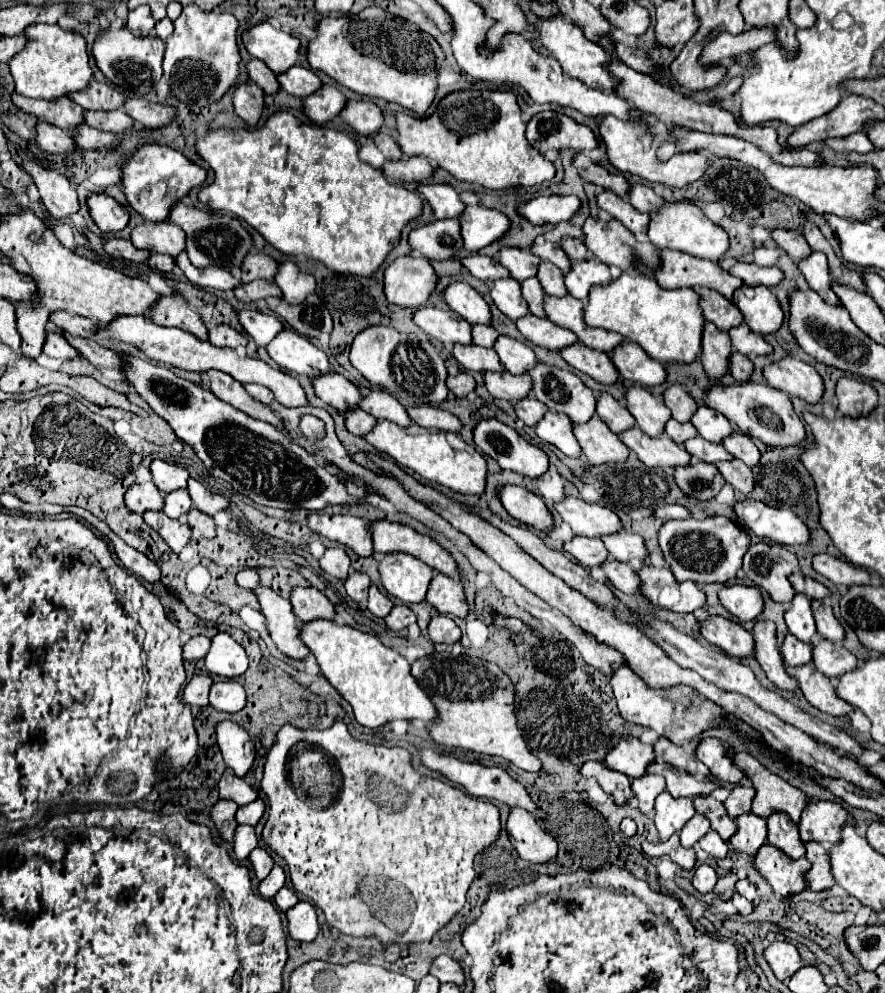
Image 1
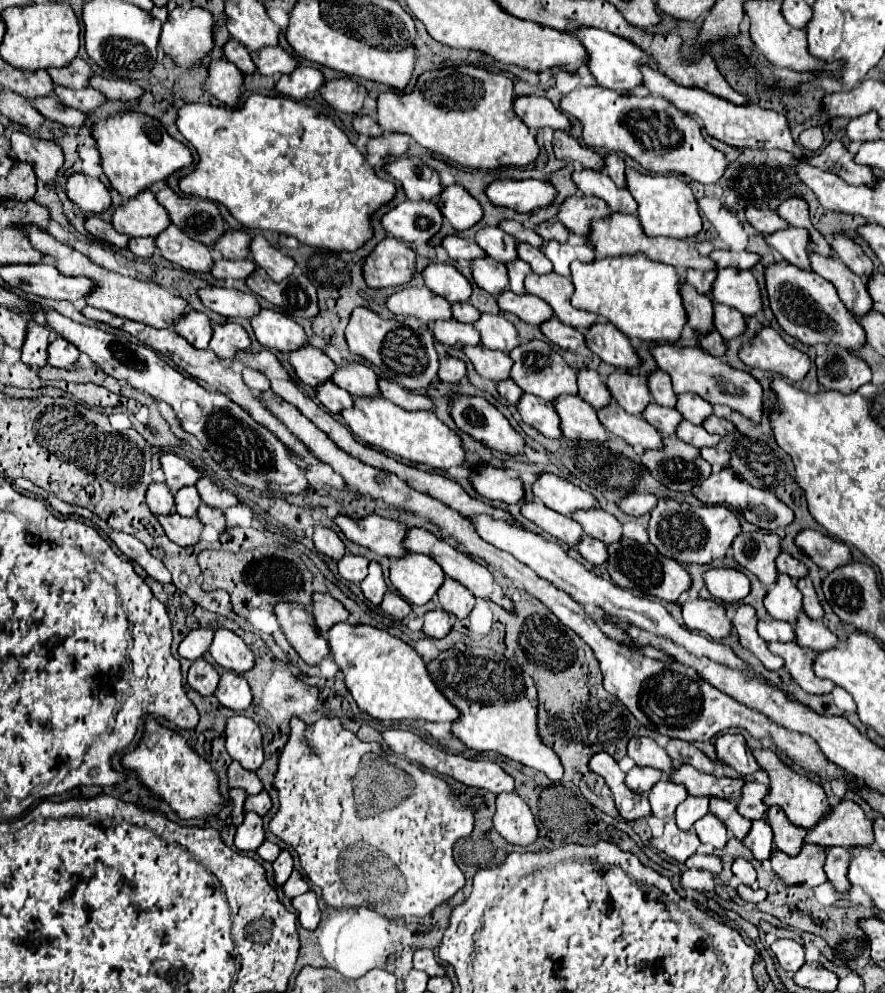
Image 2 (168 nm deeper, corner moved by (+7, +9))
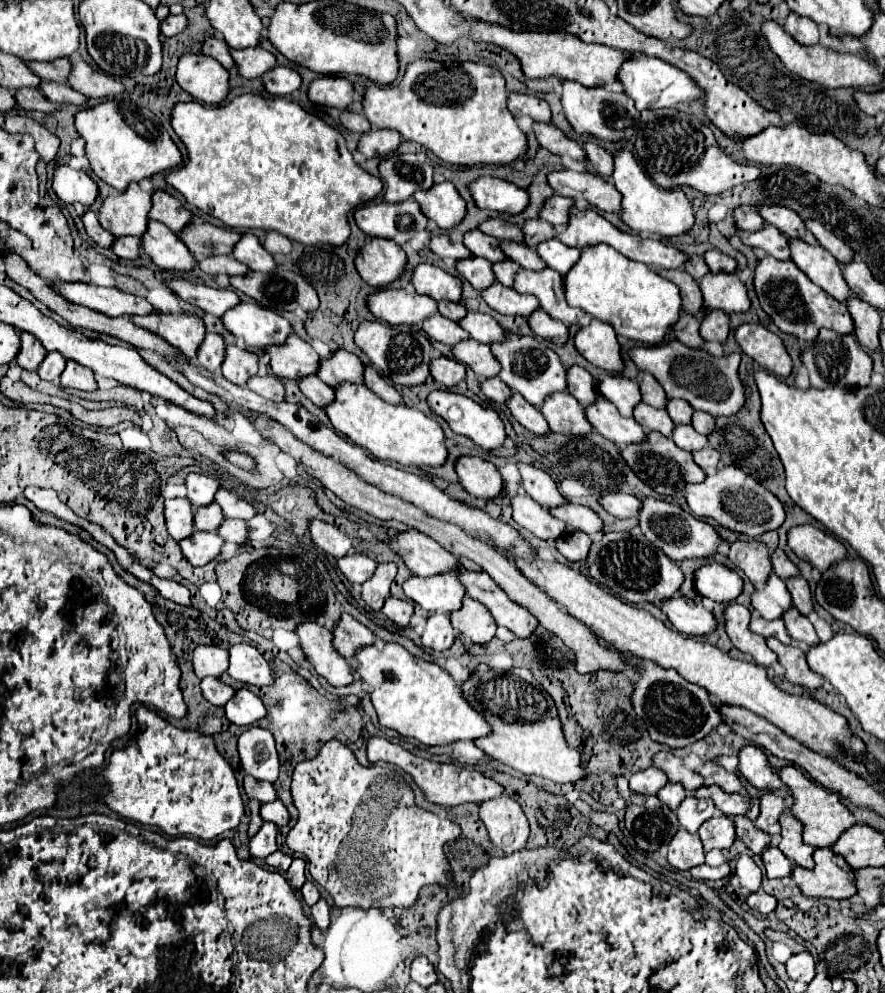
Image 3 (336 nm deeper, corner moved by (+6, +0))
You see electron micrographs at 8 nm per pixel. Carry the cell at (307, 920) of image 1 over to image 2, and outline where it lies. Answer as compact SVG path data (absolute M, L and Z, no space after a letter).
M308 891L296 899L292 899L292 905L298 911L298 919L302 923L302 927L306 929L316 929L320 923L320 907L318 907L318 899L314 891Z

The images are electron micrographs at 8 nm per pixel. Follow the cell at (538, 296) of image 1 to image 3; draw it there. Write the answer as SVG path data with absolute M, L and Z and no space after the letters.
M505 260L505 262L497 262L493 264L493 272L497 276L497 280L501 284L505 284L507 288L513 288L513 276L517 276L517 272L521 270L521 266L513 260Z

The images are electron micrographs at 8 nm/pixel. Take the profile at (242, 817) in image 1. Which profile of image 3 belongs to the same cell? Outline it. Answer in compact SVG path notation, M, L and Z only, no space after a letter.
M275 800L275 802L269 802L269 804L261 804L261 818L263 820L269 820L277 826L285 826L289 822L289 812L287 808L283 806L281 800Z

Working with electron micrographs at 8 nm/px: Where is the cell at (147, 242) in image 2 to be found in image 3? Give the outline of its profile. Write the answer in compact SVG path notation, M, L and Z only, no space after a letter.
M133 236L117 238L111 250L113 250L119 258L137 260L137 258L139 258L139 250L141 250L141 238L133 238Z

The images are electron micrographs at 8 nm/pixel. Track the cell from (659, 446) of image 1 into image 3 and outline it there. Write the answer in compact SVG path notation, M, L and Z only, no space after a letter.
M599 396L595 404L587 406L585 414L591 426L617 446L629 446L645 440L645 430L633 418L621 416L619 410L603 396Z

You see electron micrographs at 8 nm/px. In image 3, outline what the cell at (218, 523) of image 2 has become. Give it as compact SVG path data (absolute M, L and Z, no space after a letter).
M223 520L221 522L221 528L217 528L217 534L225 540L225 542L231 542L231 544L245 544L247 540L247 522L245 520Z

